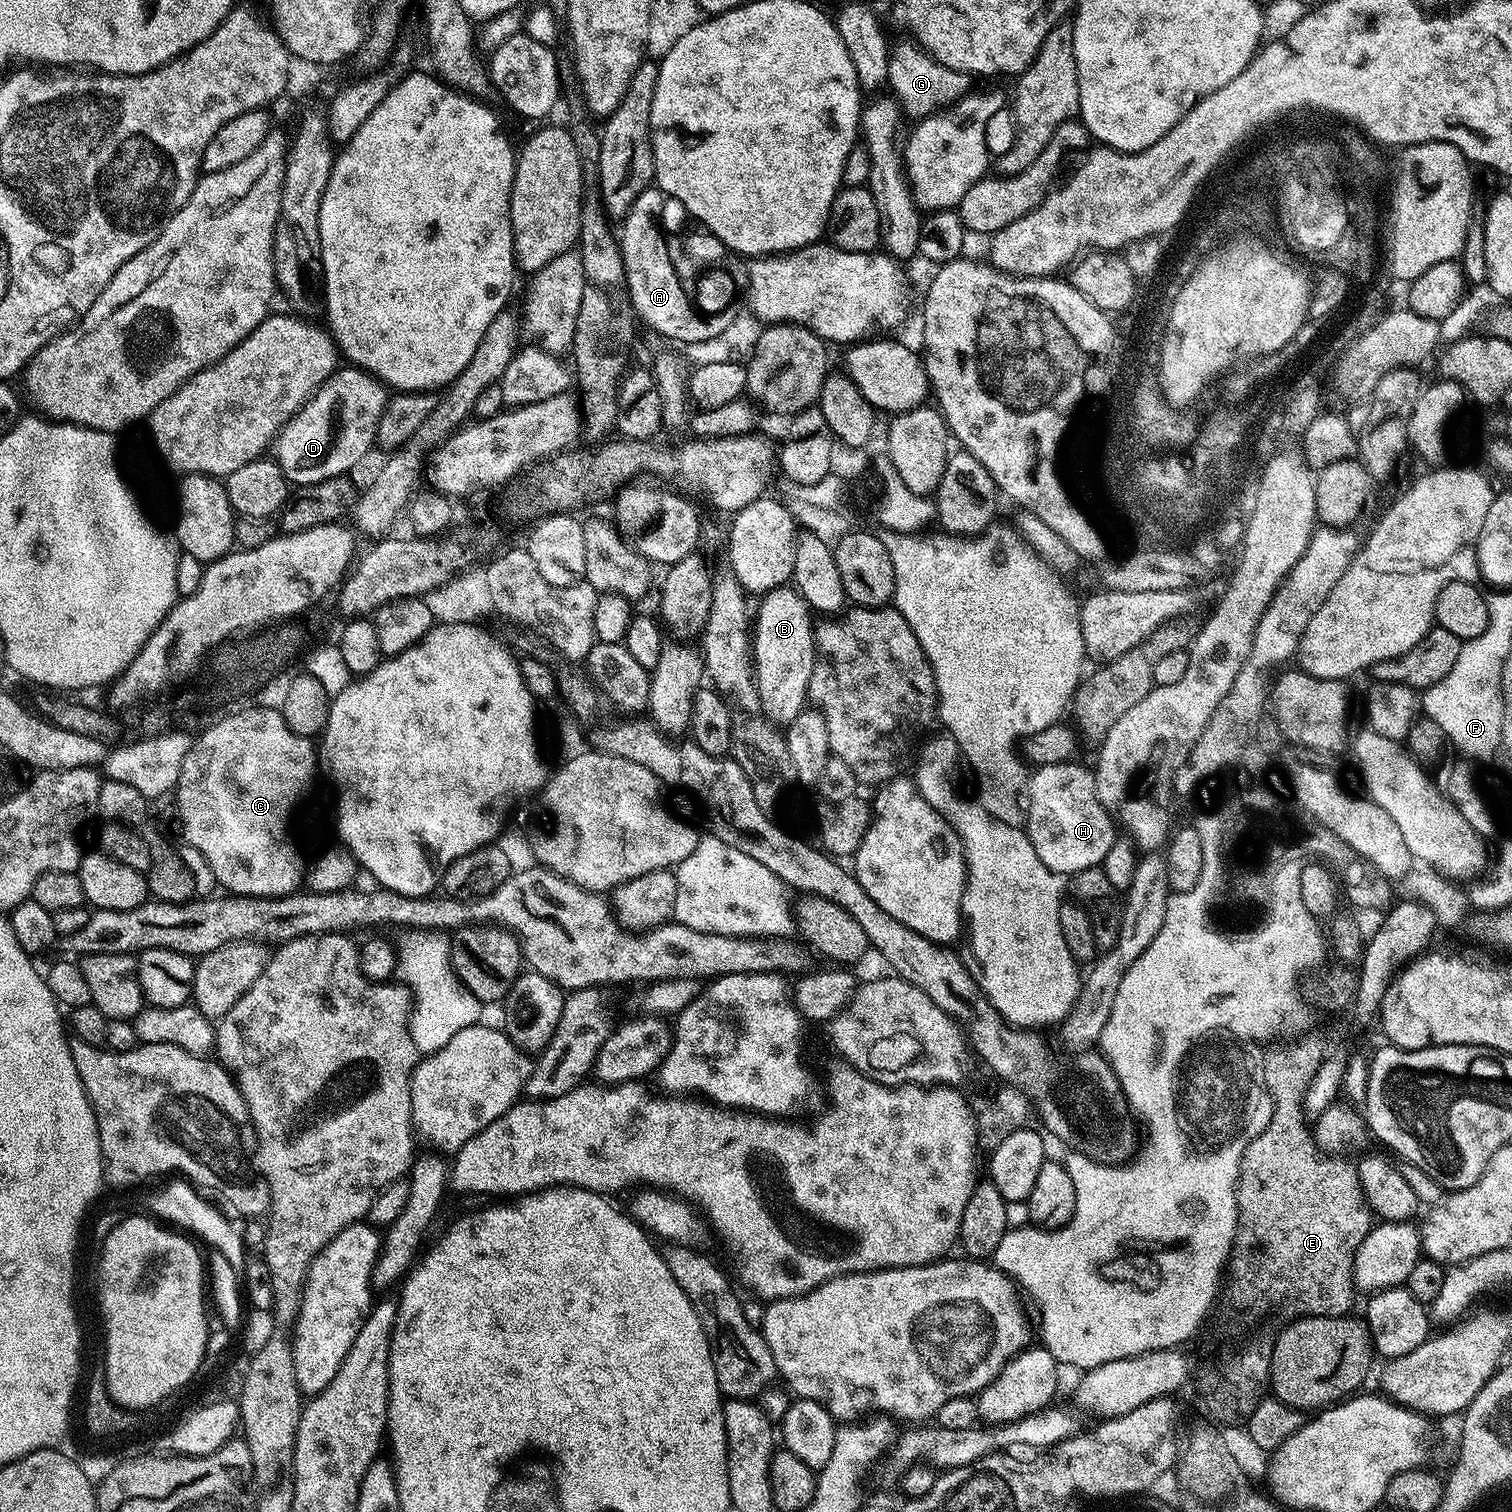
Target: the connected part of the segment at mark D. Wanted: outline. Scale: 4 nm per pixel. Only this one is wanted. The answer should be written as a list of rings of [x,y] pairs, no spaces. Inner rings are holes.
[[[355,366],[337,367],[331,378],[325,380],[320,389],[281,428],[280,435],[274,441],[275,461],[296,486],[320,484],[323,480],[335,476],[352,474],[376,444],[378,422],[382,422],[389,399],[390,392],[384,381],[373,376],[371,372],[365,372],[364,369]]]

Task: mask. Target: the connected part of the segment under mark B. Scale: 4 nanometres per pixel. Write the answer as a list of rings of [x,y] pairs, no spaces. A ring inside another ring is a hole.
[[[792,586],[771,588],[759,597],[760,609],[754,612],[754,671],[764,713],[777,726],[787,726],[806,708],[810,697],[808,687],[816,665],[816,632],[812,628],[813,613],[808,603]]]

